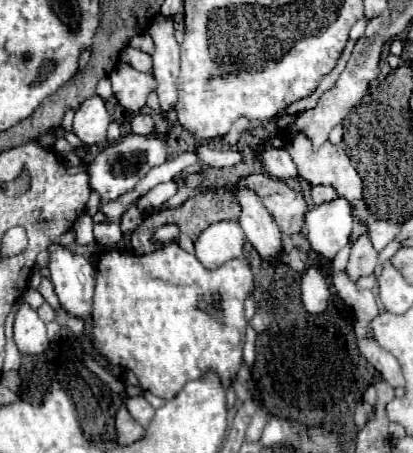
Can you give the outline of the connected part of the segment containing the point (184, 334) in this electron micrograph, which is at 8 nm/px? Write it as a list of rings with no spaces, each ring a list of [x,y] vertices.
[[[173,223],[159,227],[159,229],[153,233],[153,239],[161,241],[163,247],[161,247],[161,249],[155,249],[155,251],[147,253],[147,255],[141,255],[141,257],[139,257],[139,255],[130,251],[125,252],[113,249],[113,251],[105,253],[105,255],[99,259],[99,263],[97,263],[97,273],[95,273],[97,285],[95,285],[95,297],[93,297],[93,347],[95,347],[109,363],[133,371],[133,373],[137,375],[137,379],[139,379],[139,385],[141,385],[145,391],[149,391],[149,393],[153,393],[153,395],[157,395],[157,397],[163,397],[163,399],[173,399],[173,397],[183,389],[185,383],[195,381],[195,379],[201,379],[203,375],[207,375],[207,373],[211,373],[211,371],[217,373],[219,379],[221,379],[221,383],[223,383],[223,387],[229,389],[231,383],[233,383],[233,379],[235,379],[235,375],[237,375],[237,371],[239,371],[239,367],[241,367],[241,363],[243,363],[241,351],[243,351],[245,327],[247,327],[247,321],[245,321],[245,307],[243,307],[243,305],[245,305],[245,299],[249,297],[249,293],[251,293],[251,289],[253,289],[253,283],[255,283],[251,265],[249,265],[245,259],[231,259],[231,261],[227,261],[225,265],[221,265],[221,267],[217,267],[217,269],[205,269],[193,253],[187,253],[187,251],[183,251],[183,249],[177,245],[179,227],[173,225]]]

